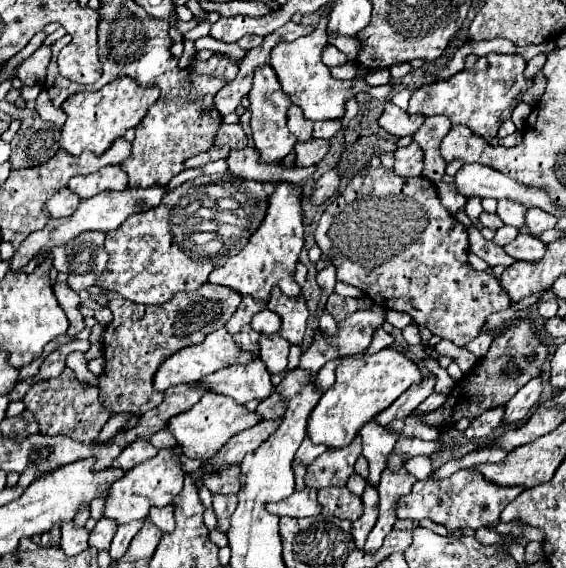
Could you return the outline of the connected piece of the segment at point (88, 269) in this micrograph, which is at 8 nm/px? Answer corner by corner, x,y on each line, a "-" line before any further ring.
86,231
62,247
50,249
56,271
68,273
68,285
80,293
94,285
106,267
108,255
104,251
106,233

